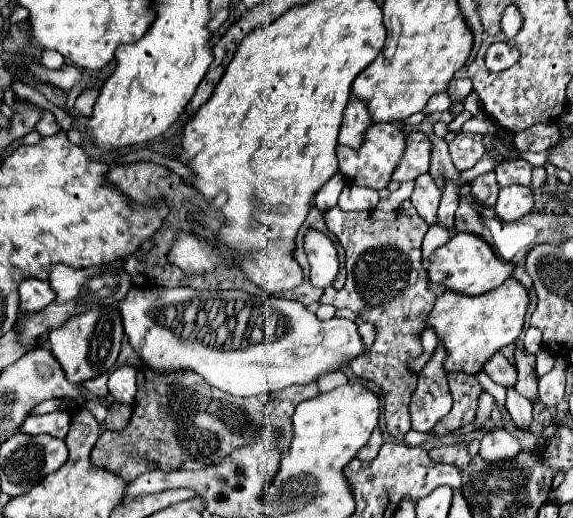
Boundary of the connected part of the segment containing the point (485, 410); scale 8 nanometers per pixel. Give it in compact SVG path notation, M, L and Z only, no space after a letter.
M484 391L484 395L480 397L480 415L476 417L476 425L482 425L490 417L492 409L494 409L494 399L492 399L492 395L488 395Z

